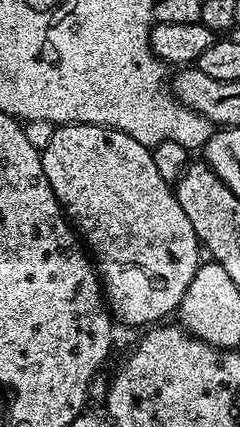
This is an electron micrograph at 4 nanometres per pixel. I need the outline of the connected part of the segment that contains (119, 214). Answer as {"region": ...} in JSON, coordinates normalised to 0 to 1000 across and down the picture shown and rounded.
{"region":[[[325,286],[317,290],[254,290],[225,304],[238,307],[208,319],[204,335],[171,351],[179,403],[196,403],[196,422],[229,450],[238,473],[271,494],[271,506],[288,513],[308,541],[346,560],[367,593],[396,616],[396,630],[417,649],[433,686],[446,691],[446,707],[463,719],[475,747],[492,756],[525,754],[538,763],[588,763],[583,768],[700,747],[688,742],[700,735],[717,738],[750,717],[763,693],[813,646],[821,625],[838,621],[846,585],[813,553],[813,534],[796,534],[796,515],[779,515],[763,487],[746,487],[746,468],[725,438],[696,422],[679,422],[679,412],[663,412],[658,398],[646,396],[642,354],[625,344],[579,337],[579,328],[546,328],[546,319],[529,319],[508,304],[471,304],[458,295],[367,295],[358,286]]]}

